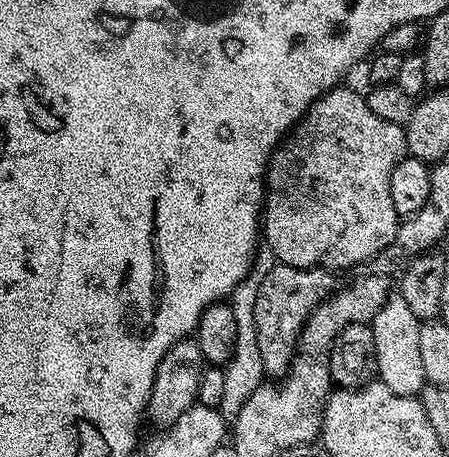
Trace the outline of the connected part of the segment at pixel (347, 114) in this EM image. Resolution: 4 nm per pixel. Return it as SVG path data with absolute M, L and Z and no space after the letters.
M341 85L333 87L320 99L316 99L310 105L310 109L291 131L281 139L280 144L272 152L272 158L268 161L266 172L266 190L262 204L262 239L266 242L267 250L272 252L272 258L276 263L285 263L291 267L326 267L333 273L341 273L347 267L356 267L359 263L367 264L376 258L377 253L386 249L396 236L396 228L400 226L402 219L394 209L394 200L390 197L390 173L394 173L394 165L402 161L409 154L405 128L394 125L390 121L382 121L370 109L367 98L359 95L352 87Z

